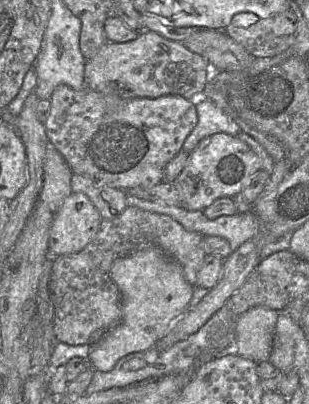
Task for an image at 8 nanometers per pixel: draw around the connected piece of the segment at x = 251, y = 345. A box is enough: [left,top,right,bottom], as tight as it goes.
[235,306,279,363]

